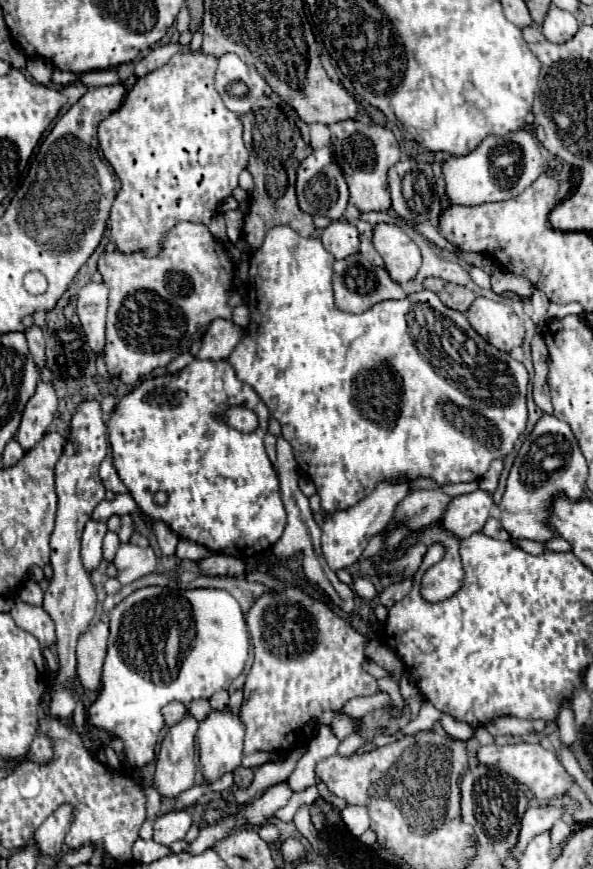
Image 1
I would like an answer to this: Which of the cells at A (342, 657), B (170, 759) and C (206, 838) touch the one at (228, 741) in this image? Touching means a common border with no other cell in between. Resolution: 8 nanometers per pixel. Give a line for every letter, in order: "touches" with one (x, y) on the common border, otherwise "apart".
A: touches (244, 732)
B: touches (196, 734)
C: apart

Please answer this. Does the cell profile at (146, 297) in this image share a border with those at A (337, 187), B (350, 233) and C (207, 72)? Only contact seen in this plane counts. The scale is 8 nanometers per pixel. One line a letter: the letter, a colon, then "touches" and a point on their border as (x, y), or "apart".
A: apart
B: apart
C: touches (163, 241)

